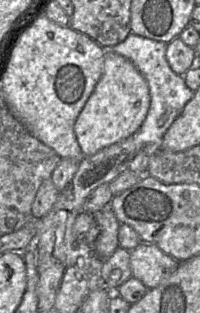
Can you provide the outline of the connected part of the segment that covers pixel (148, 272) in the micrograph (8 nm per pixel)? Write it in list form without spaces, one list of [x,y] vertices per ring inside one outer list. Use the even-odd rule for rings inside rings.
[[[142,242],[130,251],[130,266],[132,277],[153,289],[177,270],[179,262],[157,246]]]

